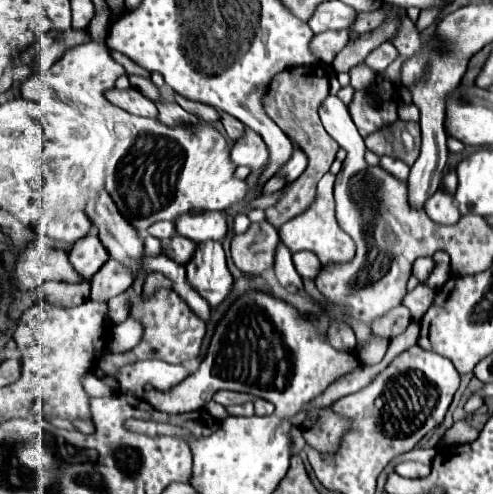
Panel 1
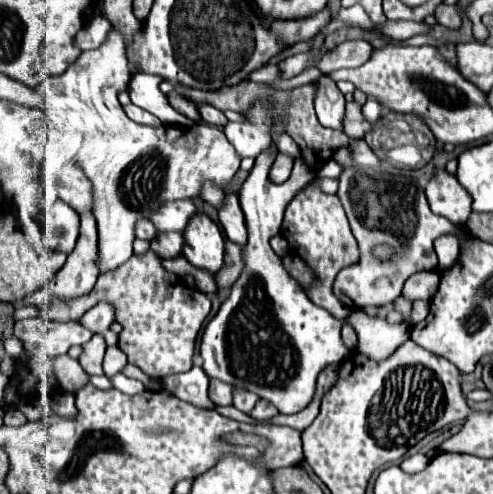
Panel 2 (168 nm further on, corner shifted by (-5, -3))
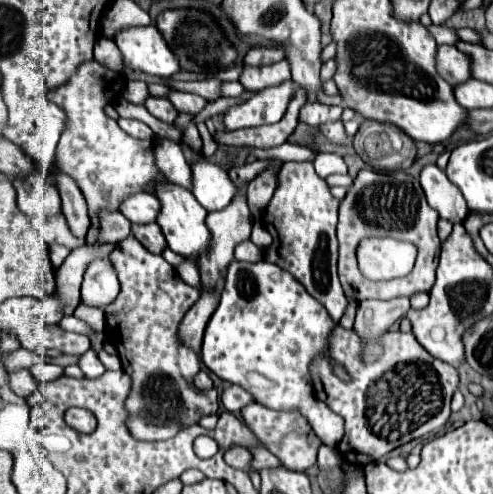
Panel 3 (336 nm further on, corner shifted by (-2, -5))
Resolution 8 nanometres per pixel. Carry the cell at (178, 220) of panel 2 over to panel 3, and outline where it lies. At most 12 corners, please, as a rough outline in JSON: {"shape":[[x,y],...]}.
{"shape":[[149,193],[129,195],[119,205],[131,223],[153,223],[159,201]]}

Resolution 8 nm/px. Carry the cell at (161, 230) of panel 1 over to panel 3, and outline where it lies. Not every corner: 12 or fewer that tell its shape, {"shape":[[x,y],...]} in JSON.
{"shape":[[119,211],[99,213],[99,239],[117,243],[131,235]]}

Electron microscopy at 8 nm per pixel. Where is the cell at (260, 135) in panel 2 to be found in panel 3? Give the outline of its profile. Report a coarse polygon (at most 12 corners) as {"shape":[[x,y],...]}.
{"shape":[[293,81],[267,87],[225,113],[227,131],[283,119]]}

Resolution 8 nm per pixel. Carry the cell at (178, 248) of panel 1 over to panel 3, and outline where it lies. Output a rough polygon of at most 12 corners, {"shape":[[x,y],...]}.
{"shape":[[157,223],[131,225],[147,251],[159,253],[167,247]]}

